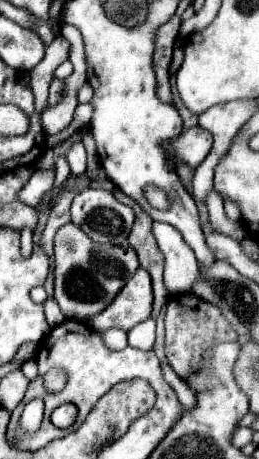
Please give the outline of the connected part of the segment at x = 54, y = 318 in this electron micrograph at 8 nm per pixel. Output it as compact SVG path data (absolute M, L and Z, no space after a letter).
M46 300L44 306L46 306L46 320L48 320L50 326L56 326L56 324L60 324L64 320L64 316L60 314L60 308L58 308L56 300Z

